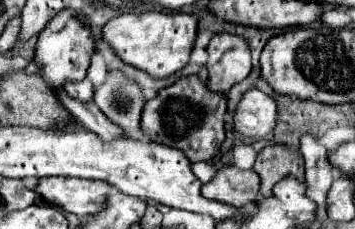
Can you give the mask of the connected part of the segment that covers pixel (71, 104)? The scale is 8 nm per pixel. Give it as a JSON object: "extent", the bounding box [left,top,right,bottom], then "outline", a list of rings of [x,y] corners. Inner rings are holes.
{"extent":[59,91,127,141],"outline":[[[59,91],[59,101],[83,127],[97,133],[103,141],[111,141],[127,135],[121,127],[115,127],[115,123],[111,123],[111,119],[107,119],[107,115],[103,115],[103,111],[95,107],[95,103],[79,103],[77,99],[69,99],[65,91]]]}

